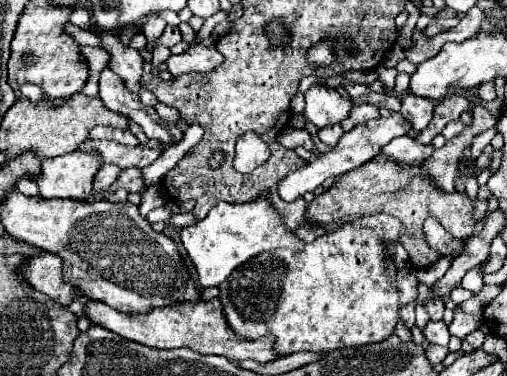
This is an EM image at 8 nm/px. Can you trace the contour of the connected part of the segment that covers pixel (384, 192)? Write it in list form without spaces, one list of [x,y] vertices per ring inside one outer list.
[[[379,154],[375,160],[369,164],[363,164],[361,168],[355,168],[353,172],[347,172],[345,176],[339,176],[335,184],[323,192],[321,196],[313,198],[313,202],[307,208],[307,220],[311,224],[321,224],[327,226],[343,216],[371,216],[371,214],[393,214],[399,218],[407,234],[399,238],[403,242],[403,248],[411,256],[411,264],[415,268],[429,268],[437,262],[439,254],[425,244],[425,234],[423,234],[423,222],[429,216],[435,216],[443,228],[453,234],[459,240],[465,240],[467,236],[473,234],[475,224],[485,216],[487,212],[487,200],[471,200],[465,192],[441,192],[441,188],[433,188],[425,176],[421,176],[419,166],[409,166],[403,168],[399,166],[391,156]]]

